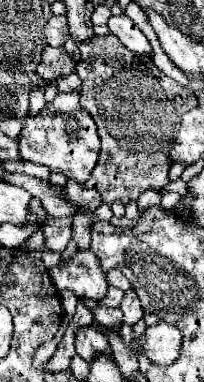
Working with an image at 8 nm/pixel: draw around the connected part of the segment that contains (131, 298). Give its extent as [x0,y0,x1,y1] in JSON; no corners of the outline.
[121,290,143,324]

